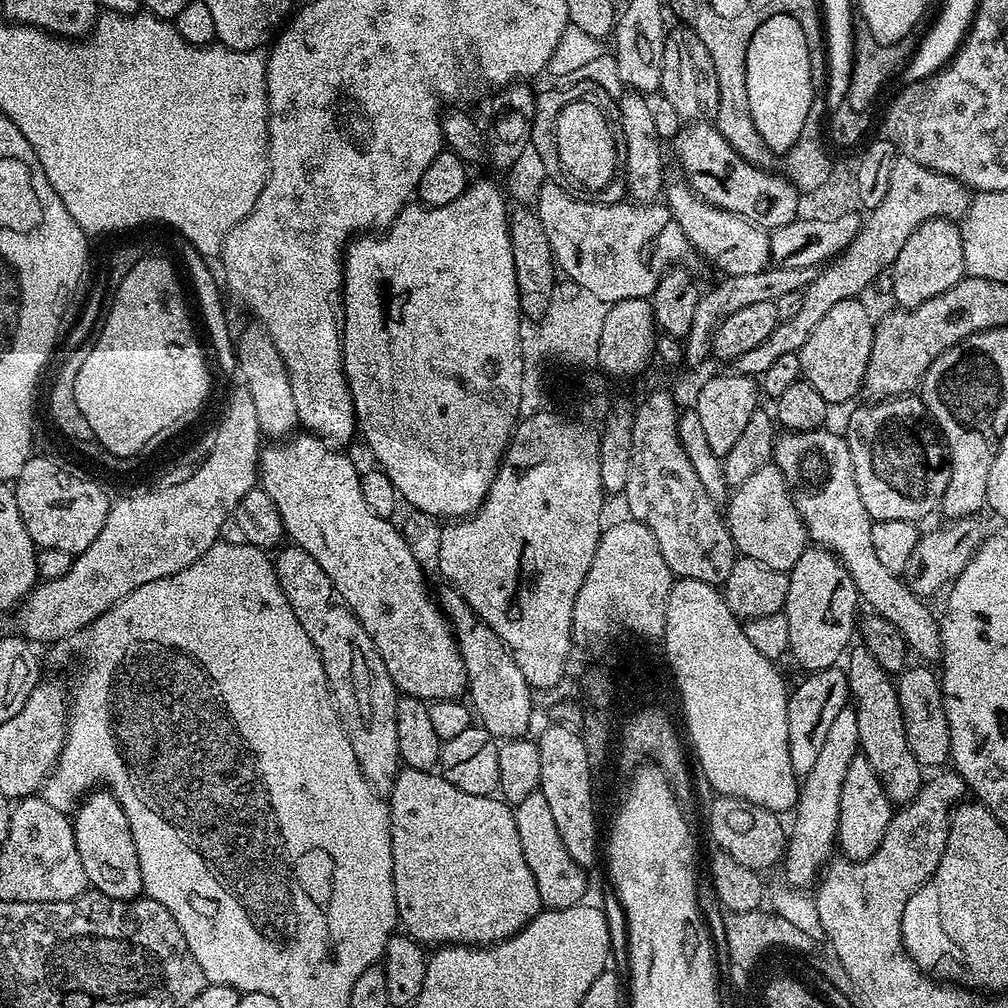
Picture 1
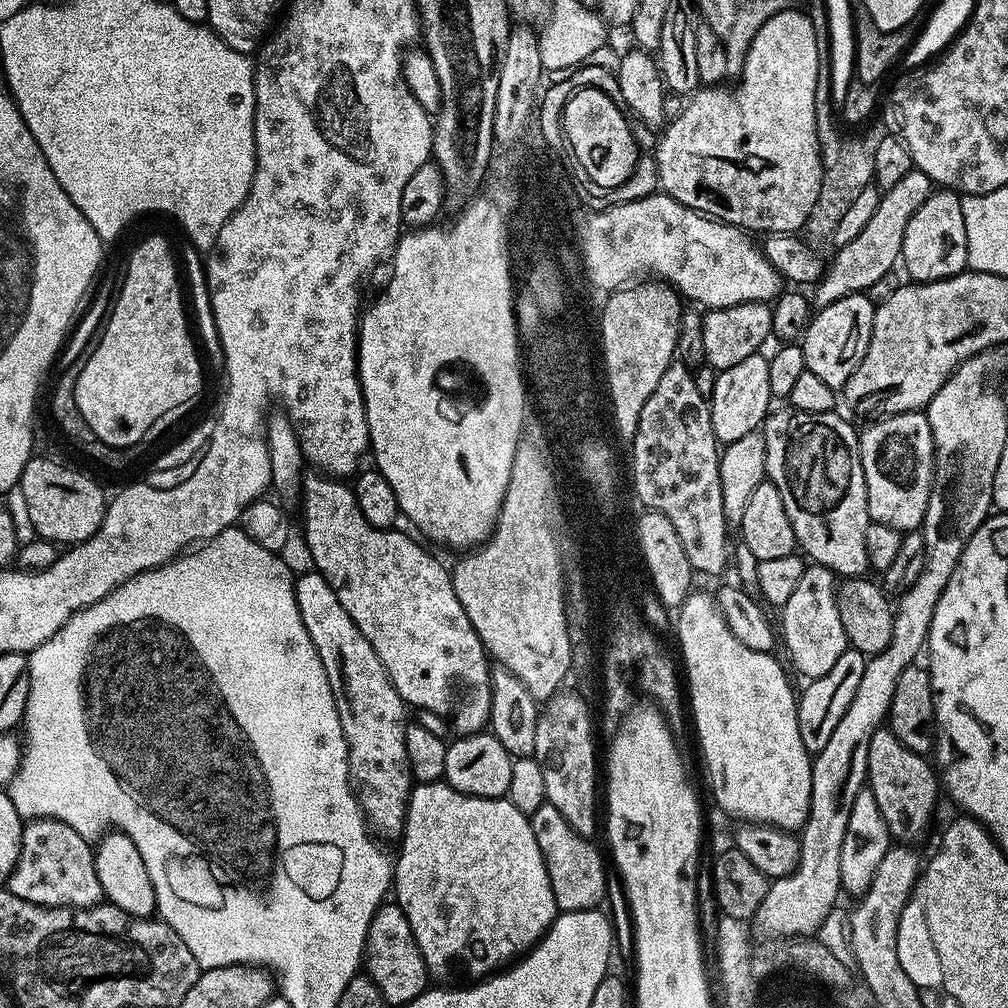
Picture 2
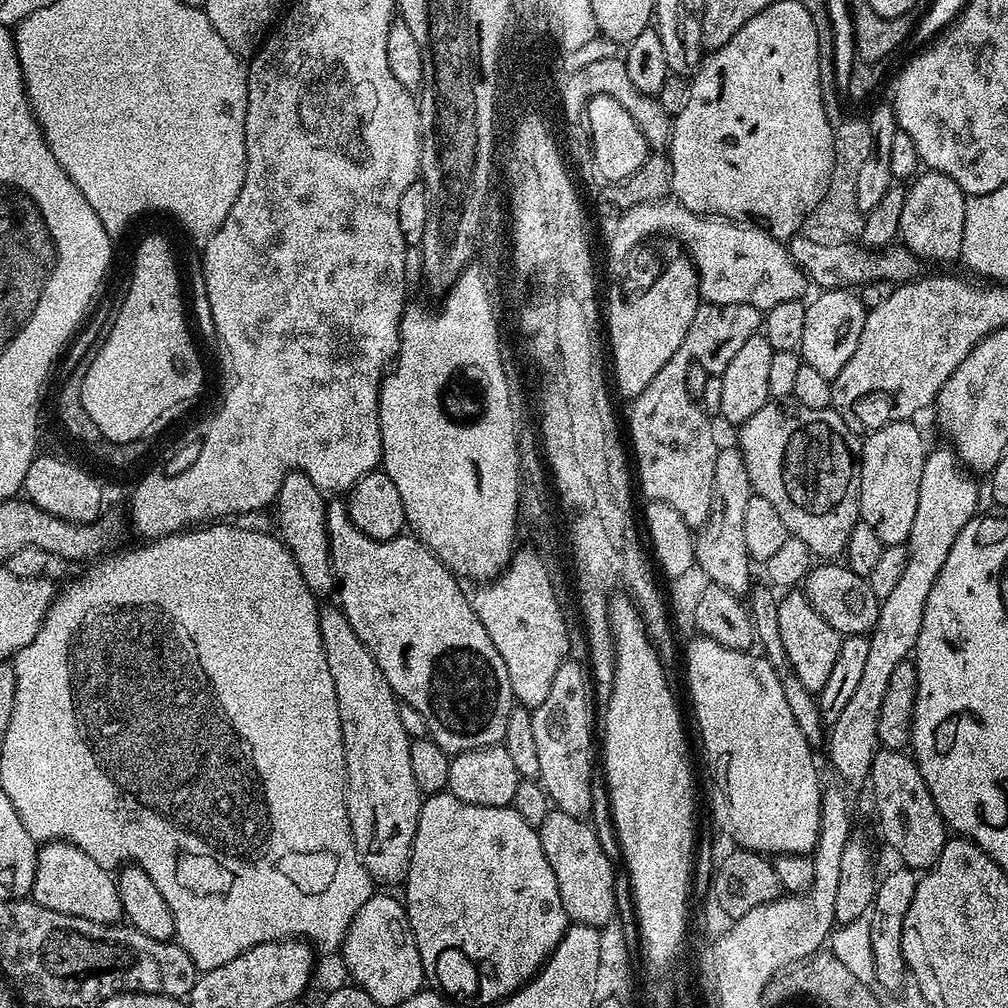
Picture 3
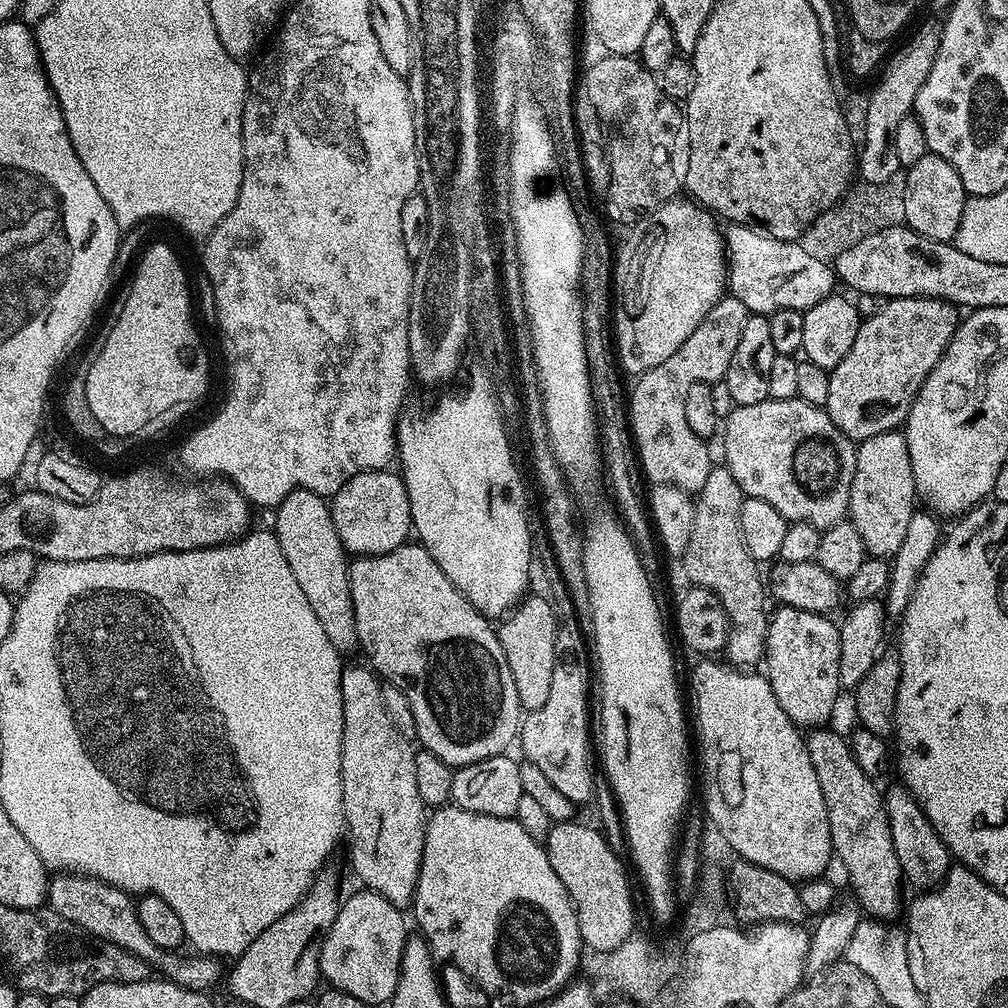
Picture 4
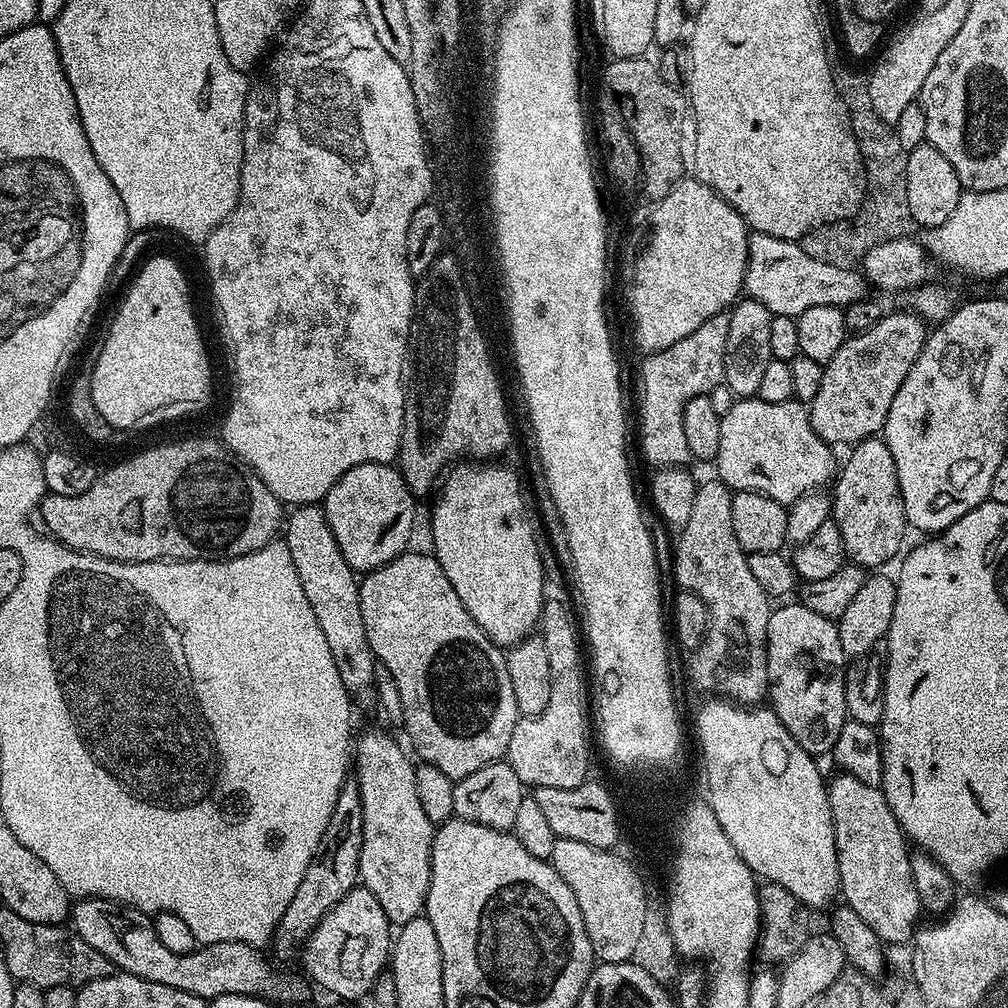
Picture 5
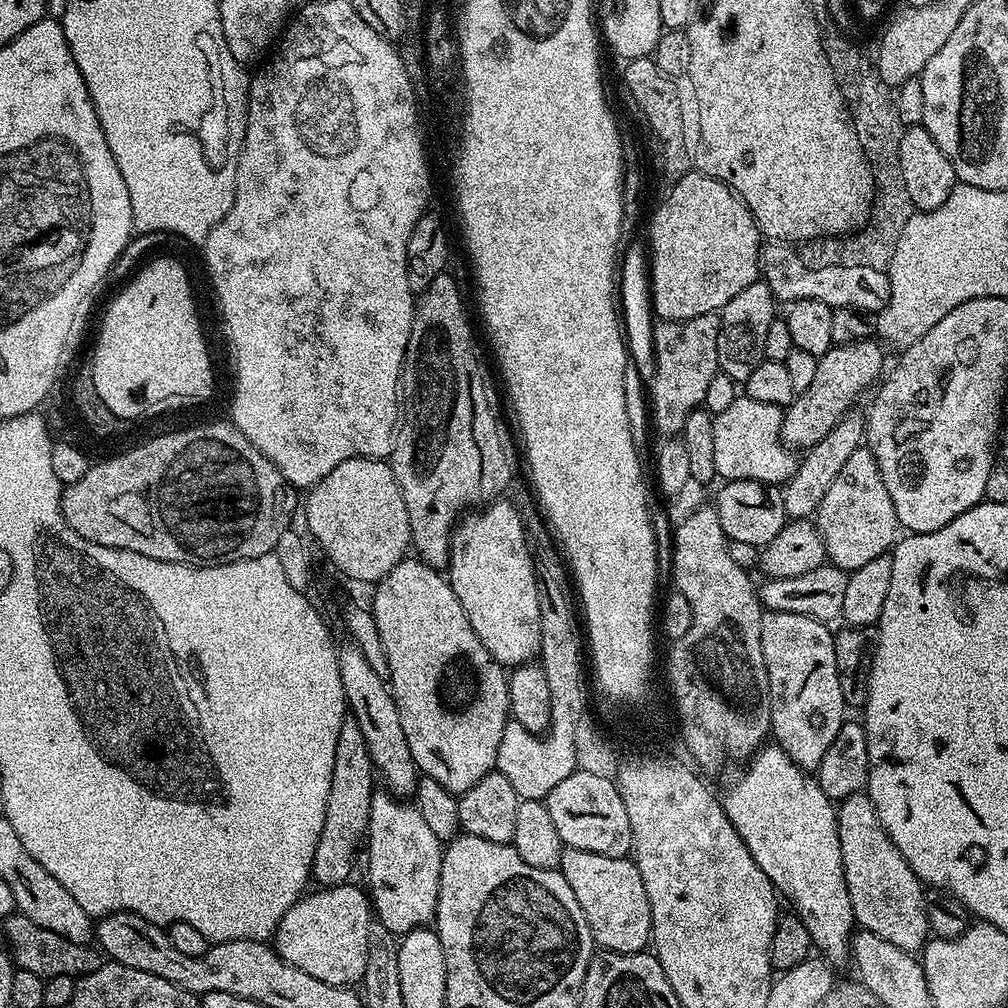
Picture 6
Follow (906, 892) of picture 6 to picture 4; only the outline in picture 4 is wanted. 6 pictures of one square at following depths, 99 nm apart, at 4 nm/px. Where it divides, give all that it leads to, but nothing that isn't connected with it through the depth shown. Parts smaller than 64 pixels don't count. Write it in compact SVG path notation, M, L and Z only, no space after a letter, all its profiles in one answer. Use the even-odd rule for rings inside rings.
M826 726L811 729L805 735L805 744L826 802L833 851L848 867L852 894L861 909L873 919L887 920L900 906L904 879L894 851L883 795L855 760L849 741L830 729Z

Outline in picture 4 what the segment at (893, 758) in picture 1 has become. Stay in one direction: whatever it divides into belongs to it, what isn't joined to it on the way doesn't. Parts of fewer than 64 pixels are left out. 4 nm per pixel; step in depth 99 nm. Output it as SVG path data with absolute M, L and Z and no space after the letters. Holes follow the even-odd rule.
M895 786L883 793L885 812L889 818L890 835L894 851L901 863L903 879L913 884L916 890L931 890L940 887L950 867L950 853L935 826L926 818L920 803L908 793L907 788Z

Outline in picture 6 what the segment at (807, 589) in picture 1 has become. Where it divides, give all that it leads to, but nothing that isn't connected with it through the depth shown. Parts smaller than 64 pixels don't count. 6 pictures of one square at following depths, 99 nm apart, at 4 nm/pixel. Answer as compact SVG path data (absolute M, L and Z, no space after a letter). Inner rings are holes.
M765 611L762 618L762 658L766 662L766 674L770 686L770 714L772 715L771 739L800 768L816 770L823 754L830 749L839 728L846 721L846 705L842 698L842 686L838 686L838 662L834 658L833 629L823 620L815 620L806 614L786 614Z

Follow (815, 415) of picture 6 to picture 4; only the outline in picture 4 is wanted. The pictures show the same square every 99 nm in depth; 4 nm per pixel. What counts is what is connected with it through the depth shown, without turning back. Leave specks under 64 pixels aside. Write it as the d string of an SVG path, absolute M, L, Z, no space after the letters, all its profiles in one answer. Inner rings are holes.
M897 296L889 299L878 314L861 319L858 338L850 346L850 354L830 369L830 398L826 398L824 408L828 416L853 442L869 440L874 434L899 429L908 418L908 411L930 370L942 358L946 346L952 341L958 323L958 309L945 300L935 300L929 296Z

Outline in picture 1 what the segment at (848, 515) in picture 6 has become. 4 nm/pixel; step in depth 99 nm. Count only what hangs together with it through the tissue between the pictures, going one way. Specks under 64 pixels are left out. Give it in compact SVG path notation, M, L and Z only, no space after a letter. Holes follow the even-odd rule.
M919 395L893 396L879 402L868 402L865 408L854 409L848 420L846 439L854 466L854 478L858 482L858 494L862 494L862 506L866 506L873 521L920 522L923 516L939 509L946 494L946 482L950 482L949 458L946 445L928 414L928 407Z

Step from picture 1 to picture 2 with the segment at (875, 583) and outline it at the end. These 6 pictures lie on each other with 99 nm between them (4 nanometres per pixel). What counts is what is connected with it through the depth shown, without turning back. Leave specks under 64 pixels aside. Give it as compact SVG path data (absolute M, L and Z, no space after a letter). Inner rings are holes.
M783 407L769 411L762 425L767 483L782 494L782 506L786 506L799 551L811 563L828 568L840 578L863 577L870 568L866 546L870 521L857 429L852 429L851 422L843 420L836 410L806 414Z

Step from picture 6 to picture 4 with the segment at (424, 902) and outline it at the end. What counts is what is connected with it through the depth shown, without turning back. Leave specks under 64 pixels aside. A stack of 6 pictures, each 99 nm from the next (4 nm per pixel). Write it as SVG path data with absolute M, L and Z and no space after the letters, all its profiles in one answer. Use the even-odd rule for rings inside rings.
M352 664L349 668L347 665L340 674L340 689L342 690L342 702L344 703L344 709L342 710L342 802L344 803L346 836L347 839L352 839L352 868L356 871L357 878L364 883L361 885L369 892L382 894L382 898L386 898L386 902L390 902L395 908L404 910L407 909L407 904L409 907L413 903L416 894L416 883L422 866L422 850L424 849L426 806L418 795L418 781L414 778L414 758L417 749L414 747L413 741L402 738L402 734L398 734L394 722L390 722L390 714L386 714L386 702L382 702L382 681L380 677L376 675L371 667L361 664Z

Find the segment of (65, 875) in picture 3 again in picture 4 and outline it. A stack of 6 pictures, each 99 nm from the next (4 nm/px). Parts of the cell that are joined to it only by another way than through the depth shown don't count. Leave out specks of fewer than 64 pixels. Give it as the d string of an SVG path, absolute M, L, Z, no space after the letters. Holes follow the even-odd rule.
M56 874L48 881L47 907L66 918L72 925L89 937L105 940L114 946L122 946L130 954L142 958L153 969L156 968L161 977L172 983L189 988L195 992L208 992L216 983L221 983L221 961L215 956L192 954L189 960L183 960L176 950L159 948L150 942L142 922L138 922L136 900L120 888L102 882L96 876L81 876L79 874Z

